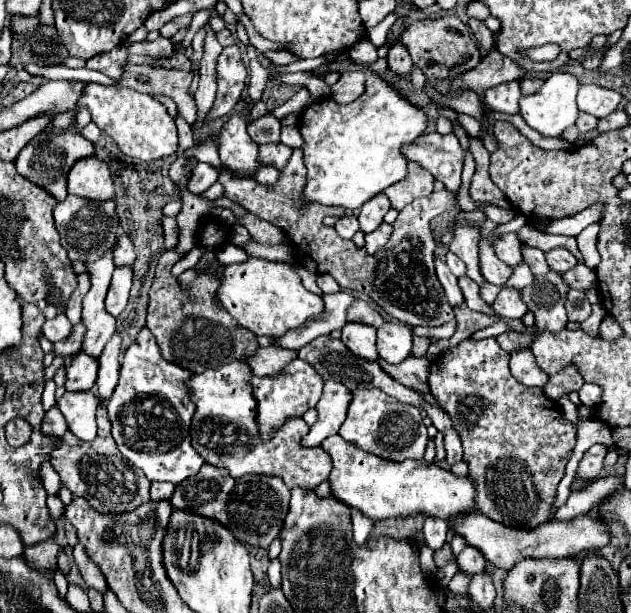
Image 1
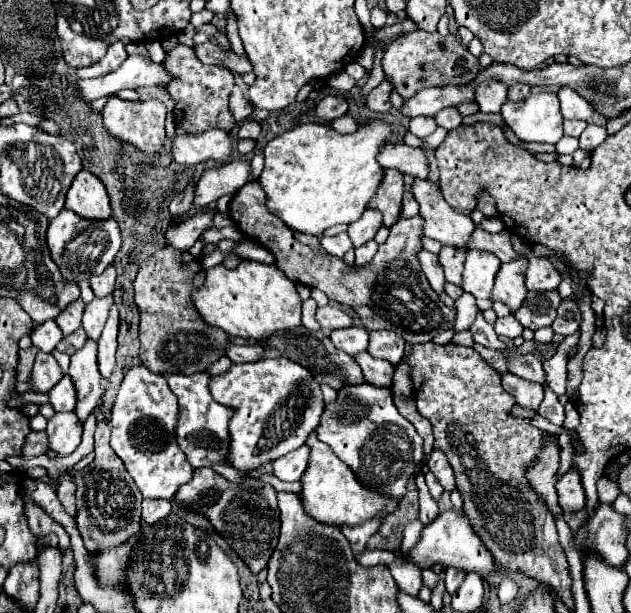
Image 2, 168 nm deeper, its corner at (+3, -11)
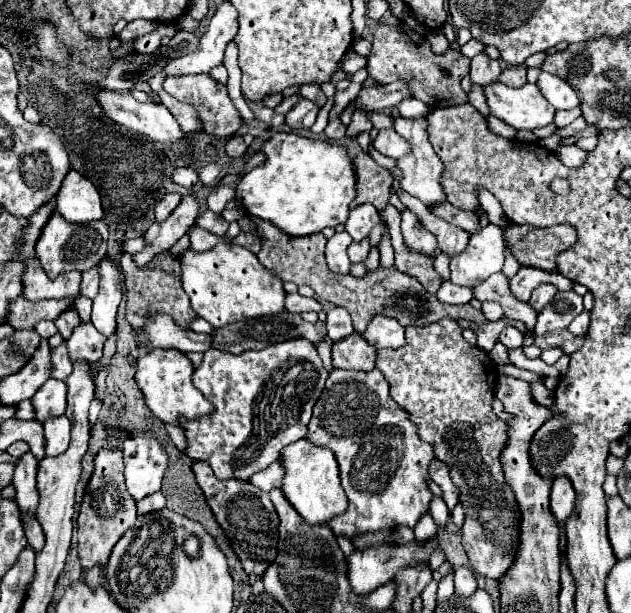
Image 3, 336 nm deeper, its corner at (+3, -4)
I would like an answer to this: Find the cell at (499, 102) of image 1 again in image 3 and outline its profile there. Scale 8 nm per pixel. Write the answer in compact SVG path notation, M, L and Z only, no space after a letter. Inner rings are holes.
M484 52L478 54L476 58L472 58L472 64L470 64L470 80L472 80L472 84L478 84L478 86L492 84L492 82L498 80L500 72L502 72L500 62L490 60Z

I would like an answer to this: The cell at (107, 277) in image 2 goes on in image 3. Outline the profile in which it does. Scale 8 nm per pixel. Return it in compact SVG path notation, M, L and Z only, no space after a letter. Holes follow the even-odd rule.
M92 268L92 270L84 272L82 274L82 290L80 290L80 294L88 296L88 298L94 298L96 292L98 292L98 284L100 284L98 268Z

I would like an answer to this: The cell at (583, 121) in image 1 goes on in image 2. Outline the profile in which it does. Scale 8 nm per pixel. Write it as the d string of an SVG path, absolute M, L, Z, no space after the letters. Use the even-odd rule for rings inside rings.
M564 121L564 135L580 137L580 133L586 129L586 121Z

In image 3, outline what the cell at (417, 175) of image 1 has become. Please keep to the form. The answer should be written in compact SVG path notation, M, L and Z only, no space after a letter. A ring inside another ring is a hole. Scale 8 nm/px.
M360 152L354 158L354 166L358 174L358 184L356 184L358 196L354 198L352 208L370 202L372 206L376 206L376 210L382 212L390 204L392 186L394 186L390 170L378 166L368 152Z

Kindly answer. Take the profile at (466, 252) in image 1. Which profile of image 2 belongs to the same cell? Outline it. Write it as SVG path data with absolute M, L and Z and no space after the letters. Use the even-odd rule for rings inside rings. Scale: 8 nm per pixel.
M414 179L412 193L420 205L420 217L424 219L424 235L440 241L442 245L466 249L468 235L472 235L474 231L474 221L468 215L454 211L444 201L440 185L428 179Z

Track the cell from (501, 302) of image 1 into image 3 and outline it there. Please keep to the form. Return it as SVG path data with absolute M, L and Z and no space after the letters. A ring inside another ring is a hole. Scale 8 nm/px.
M506 326L504 332L500 334L498 338L506 348L518 348L522 346L522 340L524 340L524 334L516 328L516 326Z

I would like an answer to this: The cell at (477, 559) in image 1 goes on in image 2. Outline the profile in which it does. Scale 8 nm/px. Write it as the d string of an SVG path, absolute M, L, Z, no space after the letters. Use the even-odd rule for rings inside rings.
M446 569L446 577L444 577L444 585L446 585L446 591L448 593L454 593L458 587L460 587L460 583L464 581L464 575L466 573L462 573L462 571L456 571L456 569Z

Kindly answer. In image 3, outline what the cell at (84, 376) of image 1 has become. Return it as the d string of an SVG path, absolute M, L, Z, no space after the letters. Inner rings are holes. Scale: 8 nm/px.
M50 378L32 398L36 408L36 420L44 422L50 416L60 416L66 412L66 384L62 380Z

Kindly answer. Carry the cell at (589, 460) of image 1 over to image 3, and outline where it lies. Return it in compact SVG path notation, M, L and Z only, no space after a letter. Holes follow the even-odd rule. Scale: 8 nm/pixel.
M560 476L560 480L554 480L550 508L558 522L564 522L570 516L570 512L574 510L574 502L576 502L576 492L572 488L572 482L564 476Z

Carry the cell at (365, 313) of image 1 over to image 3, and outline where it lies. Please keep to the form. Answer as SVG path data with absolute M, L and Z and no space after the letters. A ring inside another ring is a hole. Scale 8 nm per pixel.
M300 294L286 296L286 310L288 312L322 312L322 304L316 298L304 298Z

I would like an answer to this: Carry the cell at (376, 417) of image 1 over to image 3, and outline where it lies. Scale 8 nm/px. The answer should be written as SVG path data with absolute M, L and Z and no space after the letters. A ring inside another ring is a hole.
M334 370L314 406L314 416L308 424L308 440L332 448L340 466L342 486L348 494L346 514L330 520L334 534L378 532L400 524L414 526L428 510L432 492L426 480L434 448L420 440L418 428L392 400L388 382L380 370Z

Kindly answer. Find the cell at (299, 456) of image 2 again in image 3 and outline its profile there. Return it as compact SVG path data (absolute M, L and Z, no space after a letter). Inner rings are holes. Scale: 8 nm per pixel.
M276 460L276 464L270 464L268 468L256 472L256 474L250 478L250 482L256 484L260 490L270 492L272 488L280 488L282 478L284 478L284 466L280 464L280 460Z

